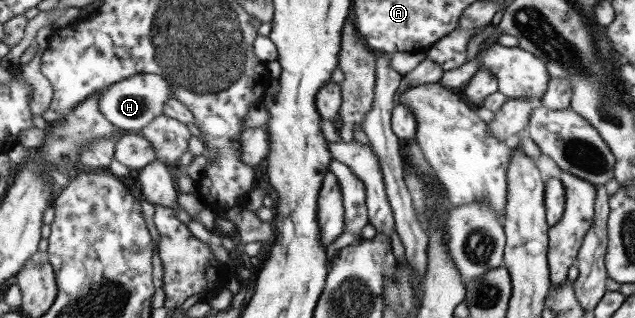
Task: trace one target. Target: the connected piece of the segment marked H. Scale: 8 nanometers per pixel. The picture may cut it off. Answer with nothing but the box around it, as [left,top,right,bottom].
[97,74,172,132]

